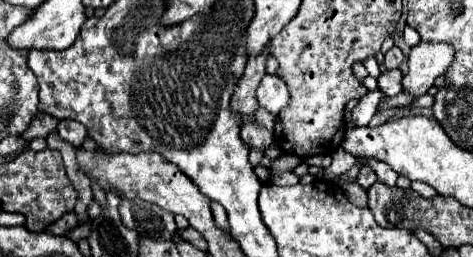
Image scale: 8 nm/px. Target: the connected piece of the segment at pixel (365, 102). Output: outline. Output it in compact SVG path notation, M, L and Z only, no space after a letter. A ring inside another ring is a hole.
M375 90L375 92L367 92L359 104L353 108L351 112L351 124L353 126L367 126L369 120L373 118L373 114L377 112L379 108L379 100L381 100L381 92Z

